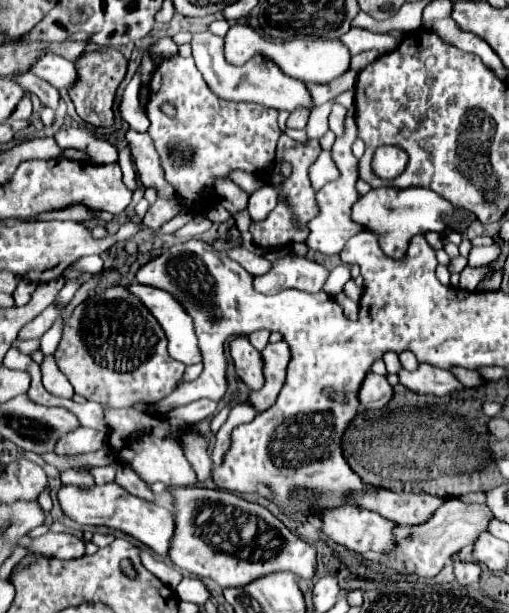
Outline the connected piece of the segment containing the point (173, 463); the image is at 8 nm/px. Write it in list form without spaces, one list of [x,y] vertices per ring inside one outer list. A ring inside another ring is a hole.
[[[105,407],[105,419],[111,427],[108,445],[115,454],[116,460],[126,465],[133,465],[141,479],[151,483],[165,483],[169,487],[187,487],[197,485],[195,471],[191,463],[185,459],[181,445],[175,439],[175,431],[165,425],[157,415],[143,413],[137,409],[109,409]]]

